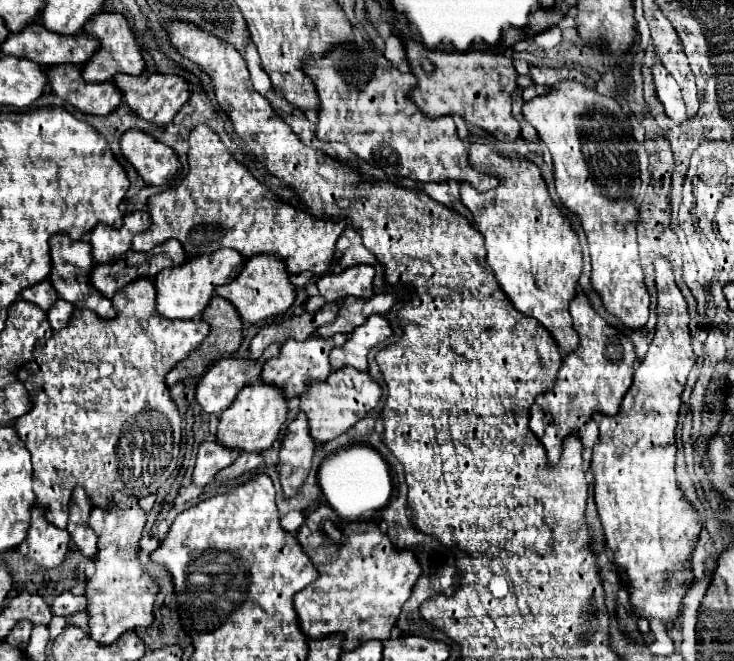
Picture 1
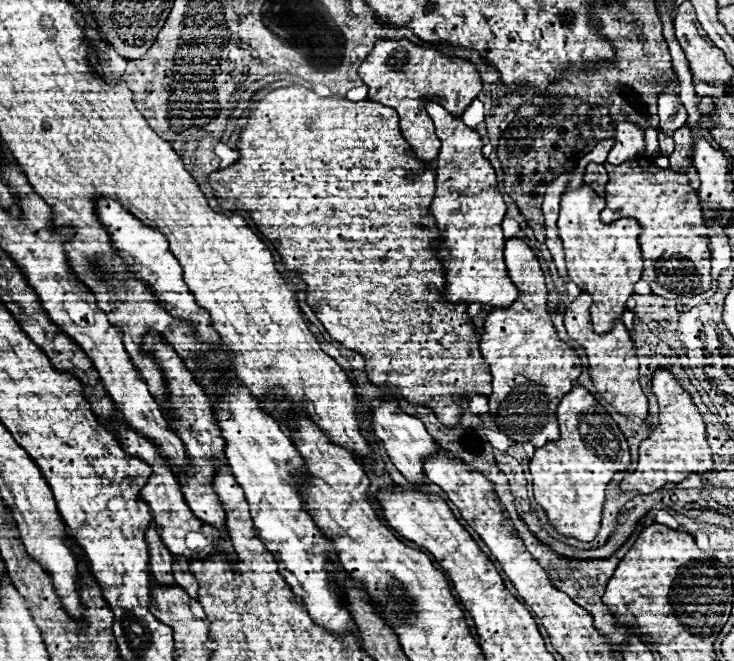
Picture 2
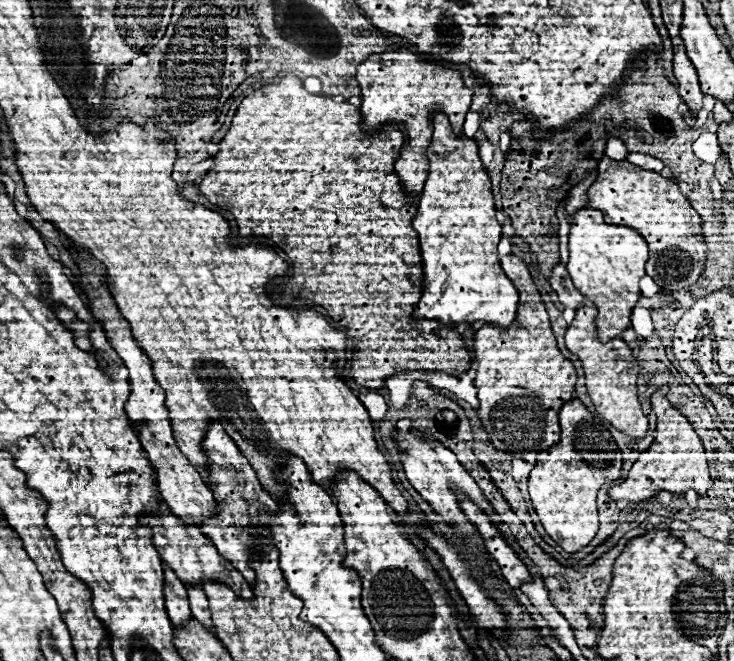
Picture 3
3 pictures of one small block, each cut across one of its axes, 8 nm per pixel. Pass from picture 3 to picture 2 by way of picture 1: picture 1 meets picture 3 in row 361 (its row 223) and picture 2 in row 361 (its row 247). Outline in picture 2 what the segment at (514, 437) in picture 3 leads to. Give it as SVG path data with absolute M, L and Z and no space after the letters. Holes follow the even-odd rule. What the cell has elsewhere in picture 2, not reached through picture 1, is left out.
M508 238L504 258L508 274L520 294L512 306L494 308L486 316L480 336L480 352L492 374L492 394L488 396L490 416L510 440L520 444L530 442L534 448L540 448L560 436L556 406L562 396L572 390L582 366L576 352L556 336L546 312L544 276L532 250L520 238Z

